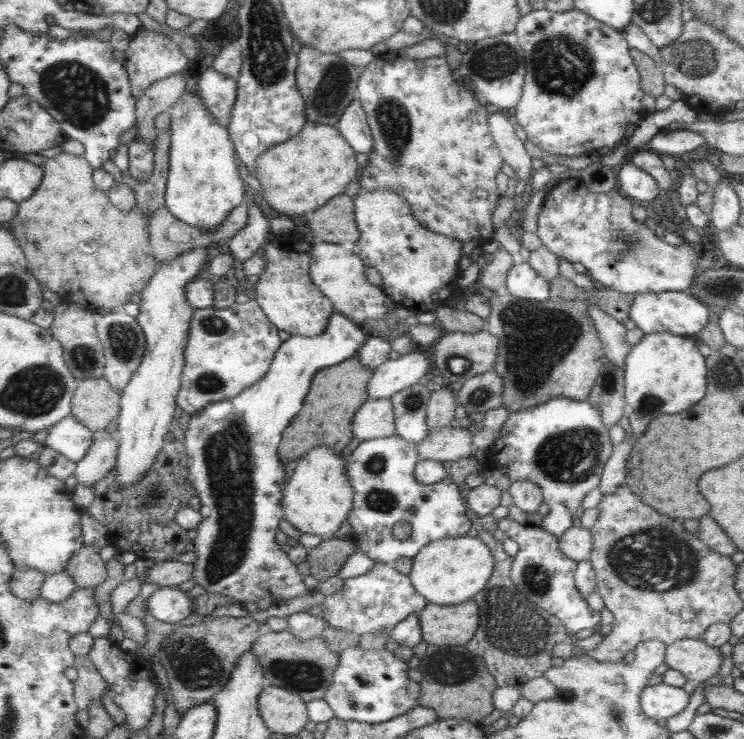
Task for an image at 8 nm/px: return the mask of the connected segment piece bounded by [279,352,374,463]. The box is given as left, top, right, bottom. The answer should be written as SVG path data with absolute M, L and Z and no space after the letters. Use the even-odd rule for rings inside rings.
M359 352L351 360L322 369L315 375L303 410L284 431L279 450L281 460L285 463L299 460L316 445L329 445L331 449L341 452L355 437L354 432L351 432L351 422L354 422L356 412L370 398L368 389L373 374L374 370L361 361Z

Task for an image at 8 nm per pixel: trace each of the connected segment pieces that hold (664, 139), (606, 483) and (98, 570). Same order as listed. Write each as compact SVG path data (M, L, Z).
M683 129L678 131L657 132L651 135L646 147L657 154L668 155L692 152L697 154L705 152L705 140L697 132Z
M627 436L623 442L612 447L609 458L605 461L603 474L600 476L601 495L610 494L623 484L625 478L625 465L627 456L631 452L633 438Z
M85 544L73 559L69 561L66 571L75 577L77 586L93 587L107 580L107 566L101 558L101 549L95 545Z

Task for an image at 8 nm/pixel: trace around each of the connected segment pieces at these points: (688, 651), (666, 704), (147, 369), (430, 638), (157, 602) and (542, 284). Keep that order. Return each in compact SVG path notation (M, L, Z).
M679 639L666 645L664 652L667 668L683 673L688 681L699 683L717 674L721 660L717 647L709 646L702 639Z
M663 683L647 685L639 694L641 712L650 719L666 719L679 714L688 703L688 694L682 688Z
M197 247L179 255L177 259L159 264L149 285L141 291L143 302L137 320L148 341L141 367L132 376L122 394L121 412L115 421L118 425L119 450L117 454L117 479L122 488L145 479L145 473L157 462L157 455L165 448L166 436L171 433L171 422L177 410L177 398L182 388L186 348L196 308L189 303L188 284L201 276L209 262L208 247Z
M476 599L468 600L467 603L458 605L438 605L435 603L427 603L427 606L420 610L419 619L421 619L421 628L424 633L424 642L427 645L447 646L461 646L471 641L475 636L481 616L479 616L479 604Z
M160 587L147 599L146 606L155 619L174 625L195 614L195 598L177 587Z
M517 261L508 274L507 292L519 298L545 301L551 294L548 281L528 262Z

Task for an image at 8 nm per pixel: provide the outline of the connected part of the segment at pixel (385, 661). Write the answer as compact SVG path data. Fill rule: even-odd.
M346 648L340 654L340 663L334 672L334 680L324 699L343 720L358 720L366 723L387 723L412 711L424 690L420 682L413 682L407 670L414 662L399 658L395 652L383 649Z

